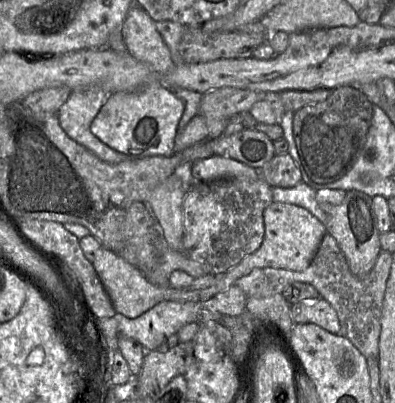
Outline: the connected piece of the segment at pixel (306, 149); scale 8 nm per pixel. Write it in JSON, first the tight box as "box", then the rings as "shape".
{"box":[293,85,373,184],"shape":[[[354,85],[331,89],[324,101],[307,105],[293,114],[297,151],[311,180],[318,184],[332,183],[350,171],[362,151],[372,116],[373,103]]]}

